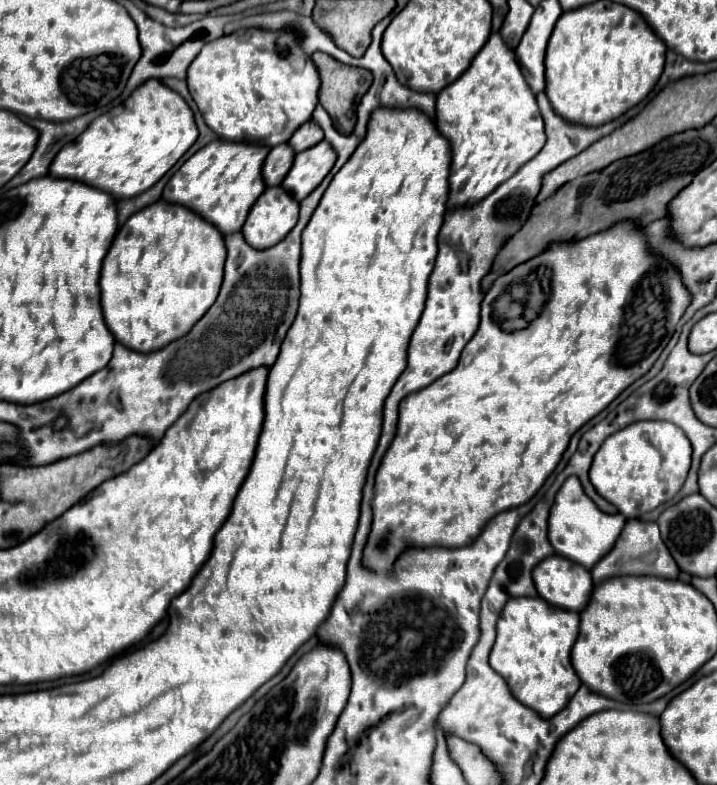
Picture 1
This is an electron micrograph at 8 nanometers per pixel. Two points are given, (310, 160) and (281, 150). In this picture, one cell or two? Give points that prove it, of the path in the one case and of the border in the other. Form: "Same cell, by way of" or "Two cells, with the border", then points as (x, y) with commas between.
Two cells, with the border (281, 185), (281, 183), (284, 181), (284, 178), (286, 178), (286, 176), (288, 175), (290, 168), (292, 168), (292, 164), (295, 160), (295, 153)

